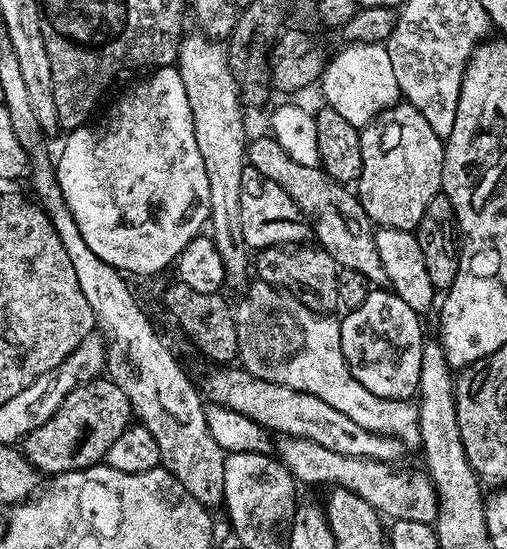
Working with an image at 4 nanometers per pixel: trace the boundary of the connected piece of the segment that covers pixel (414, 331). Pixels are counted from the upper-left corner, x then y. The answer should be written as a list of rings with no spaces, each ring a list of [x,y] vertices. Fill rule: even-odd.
[[[372,289],[355,311],[342,315],[339,349],[357,379],[378,398],[407,400],[419,389],[421,356],[425,345],[421,316],[390,289]]]

